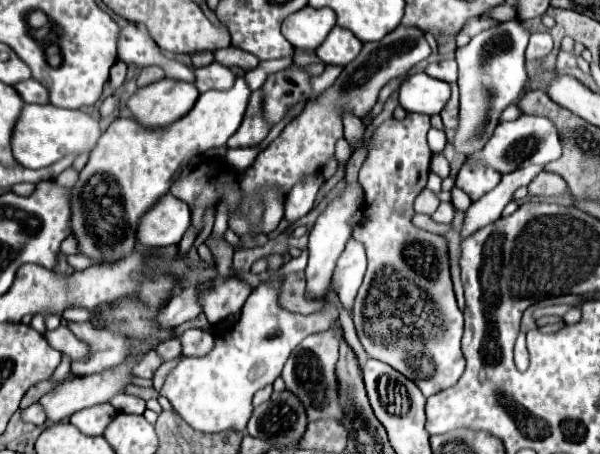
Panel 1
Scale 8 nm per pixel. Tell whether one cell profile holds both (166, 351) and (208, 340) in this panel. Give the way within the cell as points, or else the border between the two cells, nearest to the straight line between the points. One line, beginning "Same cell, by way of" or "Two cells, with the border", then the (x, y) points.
Two cells, with the border (176, 337), (177, 340), (180, 340), (180, 343), (182, 344), (183, 356)

